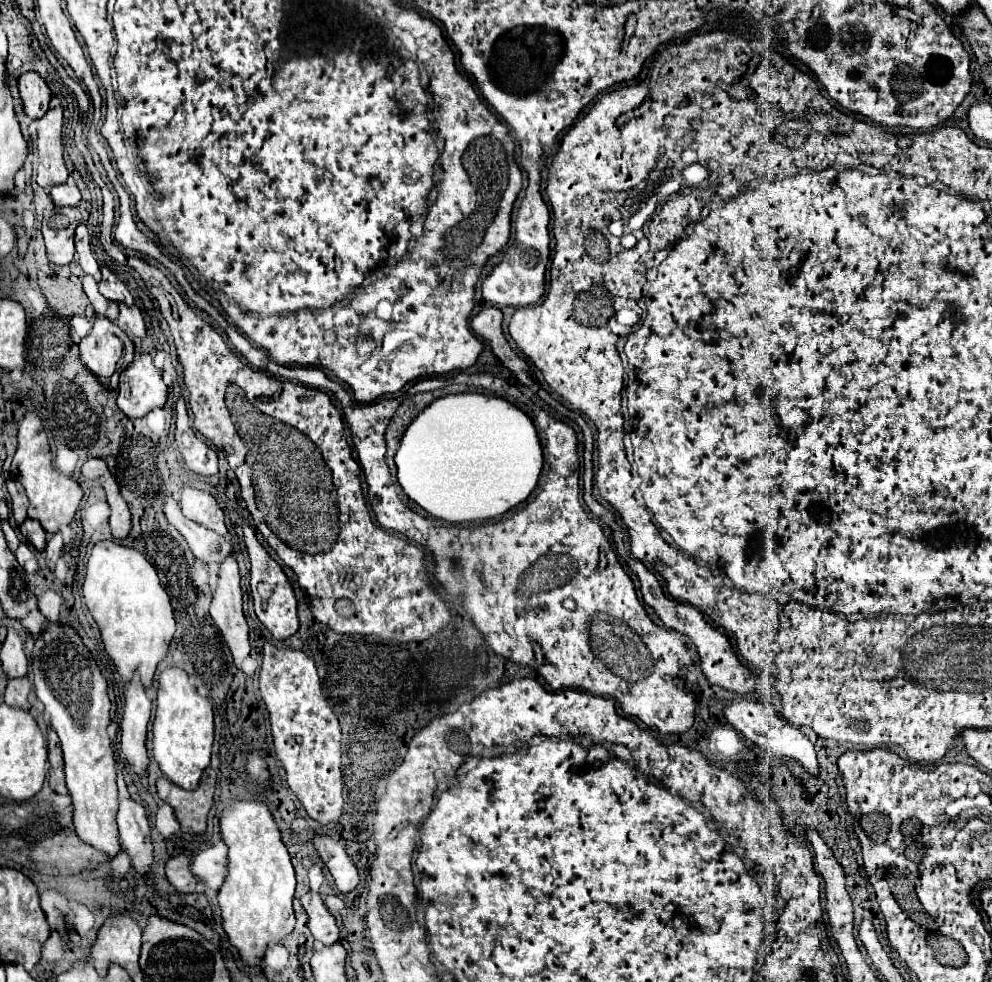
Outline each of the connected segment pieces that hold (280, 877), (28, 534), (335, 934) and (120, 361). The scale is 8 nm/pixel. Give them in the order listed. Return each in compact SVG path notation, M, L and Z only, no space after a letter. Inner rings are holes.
M231 801L221 813L221 837L229 847L227 877L217 895L221 917L223 917L223 929L229 935L231 945L239 949L243 961L247 965L257 965L257 961L265 953L265 947L269 943L279 943L295 927L295 915L291 907L293 893L295 893L295 869L291 865L287 847L281 839L281 831L269 807L261 801Z
M25 519L19 529L21 529L23 537L25 537L35 549L41 551L41 549L45 547L45 537L47 537L47 533L45 533L45 529L43 529L35 519Z
M309 891L301 897L303 909L307 911L309 917L309 929L317 941L323 945L331 945L339 939L339 927L335 925L335 917L327 911L321 893Z
M101 315L95 319L91 333L79 343L81 349L81 361L83 365L109 389L117 387L119 375L121 371L125 371L125 367L133 361L133 341L129 339L129 335L125 331L121 331L121 327L117 327L113 321L103 319Z

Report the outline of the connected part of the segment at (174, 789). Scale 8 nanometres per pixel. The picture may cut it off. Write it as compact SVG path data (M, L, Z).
M211 767L205 769L197 789L193 791L181 789L165 777L157 779L157 795L173 807L181 823L181 829L191 835L205 831L207 813L213 805L213 793L215 793L215 771Z

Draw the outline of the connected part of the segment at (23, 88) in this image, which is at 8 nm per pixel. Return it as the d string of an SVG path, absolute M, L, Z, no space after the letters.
M27 71L19 77L19 95L23 99L23 109L31 119L43 117L47 113L51 91L39 73Z

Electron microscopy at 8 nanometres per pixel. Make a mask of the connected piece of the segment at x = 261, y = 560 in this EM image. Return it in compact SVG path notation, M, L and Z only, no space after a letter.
M247 523L243 525L243 537L245 537L245 545L247 545L247 551L249 551L249 559L251 559L251 597L255 601L255 613L257 613L259 621L271 631L271 635L275 639L287 639L299 627L297 601L295 601L293 587L287 581L281 565L257 541L255 531Z

